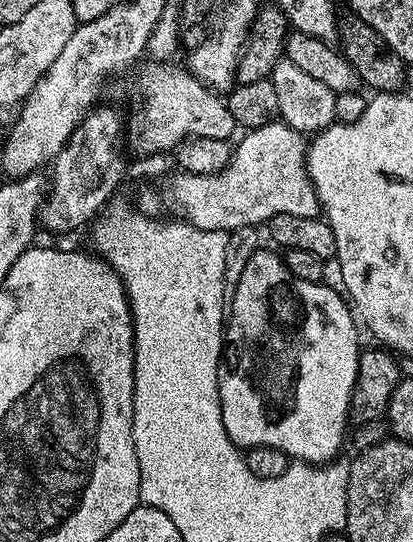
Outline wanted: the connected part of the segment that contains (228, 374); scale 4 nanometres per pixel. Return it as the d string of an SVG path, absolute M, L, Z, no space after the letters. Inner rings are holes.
M259 248L255 254L252 256L251 260L248 262L248 266L244 269L244 272L241 273L240 282L236 287L236 296L234 303L232 305L232 314L228 318L228 325L225 327L225 341L228 343L229 349L234 349L234 362L228 362L228 360L221 363L221 370L219 372L219 396L220 404L222 405L223 410L223 422L224 428L226 429L226 434L231 437L234 445L241 448L243 451L249 451L254 449L260 449L264 447L266 449L276 449L280 453L286 454L287 458L290 460L297 460L302 464L325 464L328 462L335 461L339 457L338 449L342 446L342 441L344 443L348 438L348 427L346 428L346 422L351 421L350 416L350 401L354 395L354 386L358 382L358 356L360 353L360 345L358 346L358 330L360 331L359 323L356 321L355 311L352 309L351 303L347 301L341 293L337 294L332 287L326 286L322 282L309 282L308 280L300 280L300 276L292 276L292 272L288 272L286 267L285 257L281 253L273 254L270 250L265 250L265 248Z

